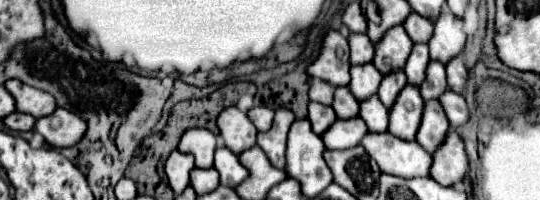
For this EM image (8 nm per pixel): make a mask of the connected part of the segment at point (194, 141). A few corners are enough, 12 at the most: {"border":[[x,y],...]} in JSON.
{"border":[[186,130],[178,150],[192,154],[198,168],[214,164],[216,136]]}

